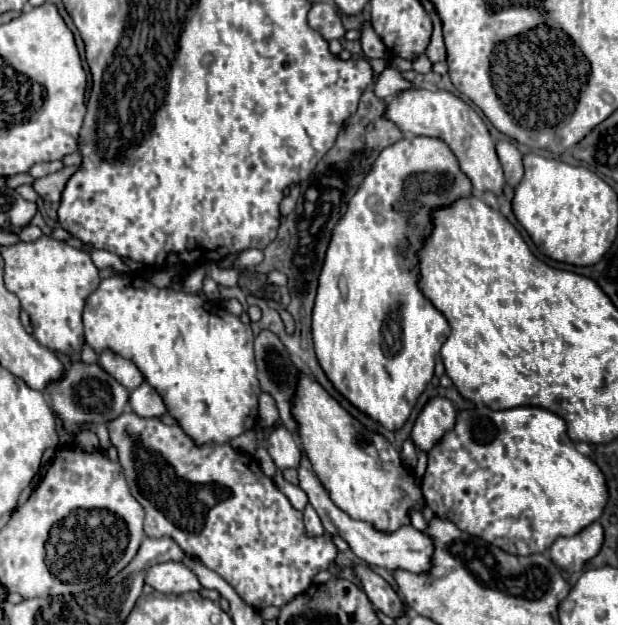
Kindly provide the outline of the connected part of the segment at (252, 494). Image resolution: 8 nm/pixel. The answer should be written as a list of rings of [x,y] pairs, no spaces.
[[[121,413],[107,423],[107,429],[119,453],[119,465],[129,491],[145,509],[145,535],[171,537],[185,555],[199,559],[205,567],[219,573],[253,609],[265,609],[267,605],[283,607],[295,595],[303,593],[319,571],[329,569],[335,561],[339,551],[331,533],[309,537],[305,533],[303,513],[289,503],[253,457],[245,455],[243,463],[243,453],[235,451],[229,443],[207,443],[199,447],[179,425],[165,425],[159,419],[143,419],[135,413]]]

